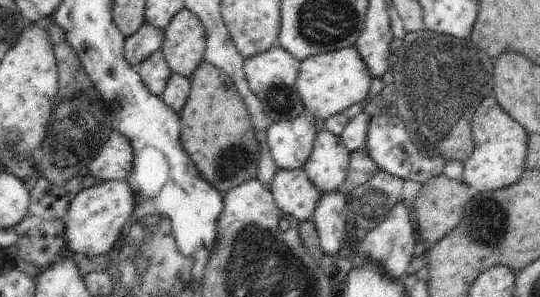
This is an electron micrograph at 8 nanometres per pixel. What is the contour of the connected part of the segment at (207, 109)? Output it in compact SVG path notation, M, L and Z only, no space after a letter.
M202 61L190 81L190 94L179 114L179 141L184 152L196 163L201 177L224 197L232 189L258 177L260 143L256 141L256 129L250 121L244 97L224 76L222 69Z

